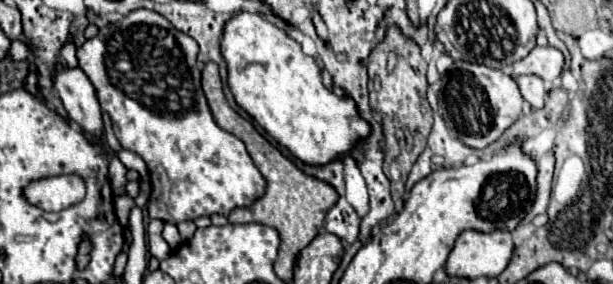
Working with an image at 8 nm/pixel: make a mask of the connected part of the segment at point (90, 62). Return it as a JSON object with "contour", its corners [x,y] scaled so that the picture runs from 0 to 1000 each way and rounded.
{"contour":[[[259,56],[259,113],[237,120],[233,148],[204,127],[191,85],[178,85],[126,176],[129,239],[148,282],[165,380],[181,408],[191,493],[204,528],[223,535],[243,592],[243,761],[279,789],[318,775],[325,761],[344,761],[351,746],[370,761],[380,732],[416,711],[432,669],[432,627],[416,592],[400,507],[357,451],[344,408],[328,317],[328,275],[321,275],[321,289],[315,275],[321,183],[321,148],[302,113],[292,113],[266,56]]]}

